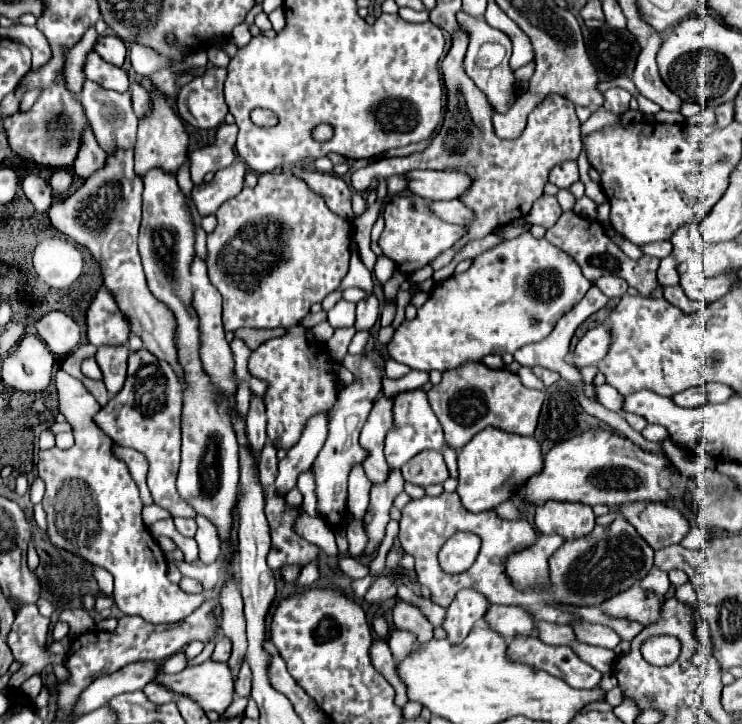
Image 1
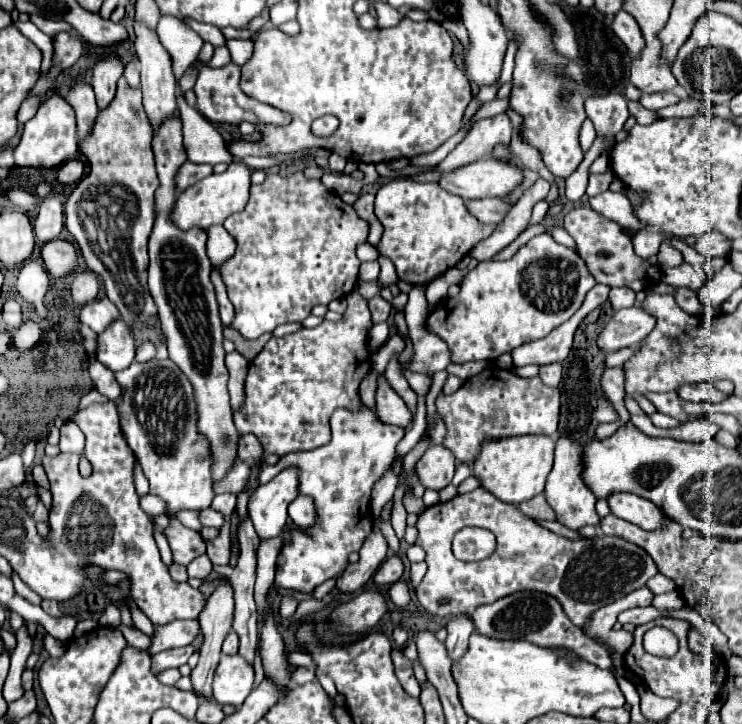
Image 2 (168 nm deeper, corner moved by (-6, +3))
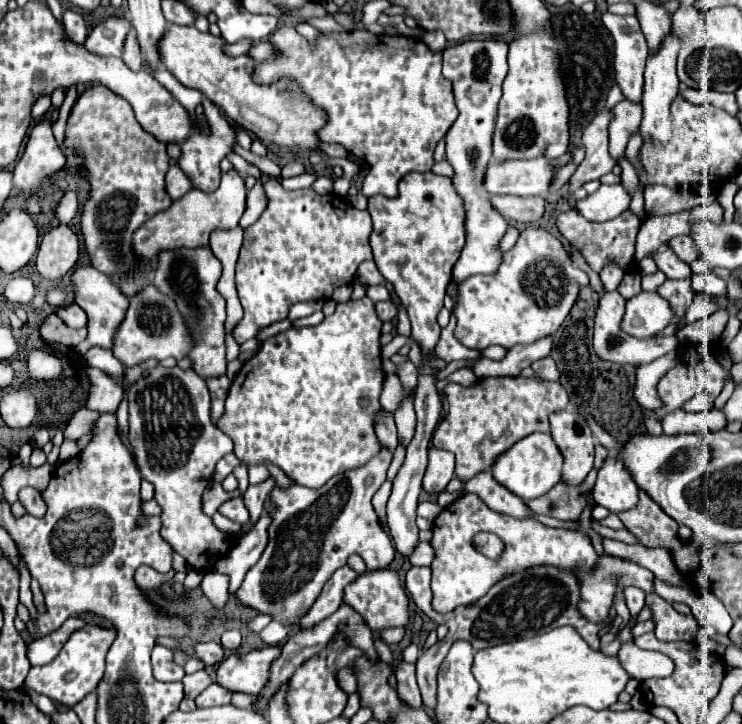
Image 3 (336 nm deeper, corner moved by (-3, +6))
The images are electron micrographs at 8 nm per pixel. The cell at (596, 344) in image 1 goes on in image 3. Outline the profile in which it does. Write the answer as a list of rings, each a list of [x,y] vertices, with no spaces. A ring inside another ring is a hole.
[[[639,293],[627,301],[621,329],[633,337],[653,337],[663,331],[673,317],[669,303],[659,293]]]

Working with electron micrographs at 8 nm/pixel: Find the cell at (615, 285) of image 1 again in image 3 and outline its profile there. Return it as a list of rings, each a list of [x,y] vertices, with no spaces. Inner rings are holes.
[[[611,291],[611,293],[605,293],[599,301],[599,309],[597,309],[597,315],[595,315],[595,335],[593,335],[593,347],[597,351],[597,355],[605,361],[611,361],[611,363],[621,363],[621,365],[635,365],[635,363],[651,363],[663,355],[667,355],[669,351],[673,351],[679,341],[677,337],[651,337],[651,339],[637,339],[637,337],[631,337],[627,333],[621,333],[619,329],[619,323],[623,319],[623,313],[625,313],[625,303],[627,299],[619,293],[619,291]]]

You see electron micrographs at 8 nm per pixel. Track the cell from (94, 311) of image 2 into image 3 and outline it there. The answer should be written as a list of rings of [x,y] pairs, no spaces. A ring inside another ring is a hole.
[[[71,303],[69,307],[57,309],[57,315],[59,315],[69,327],[73,327],[73,329],[79,329],[79,327],[83,327],[83,325],[87,323],[87,315],[85,315],[83,309],[79,309],[79,305],[75,305],[75,303]]]

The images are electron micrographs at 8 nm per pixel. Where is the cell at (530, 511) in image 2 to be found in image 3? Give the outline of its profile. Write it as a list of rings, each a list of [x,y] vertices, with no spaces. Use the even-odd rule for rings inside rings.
[[[591,471],[585,479],[585,483],[581,483],[579,487],[569,487],[565,483],[559,483],[543,497],[527,501],[527,505],[533,513],[549,515],[549,517],[555,517],[561,521],[579,519],[583,507],[587,505],[585,493],[595,485],[595,475],[597,475],[597,471]]]

